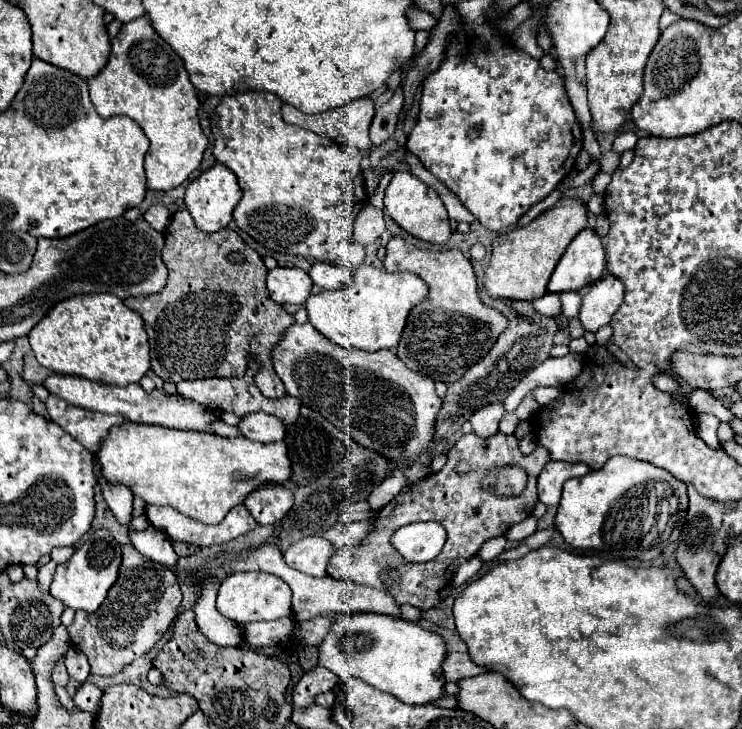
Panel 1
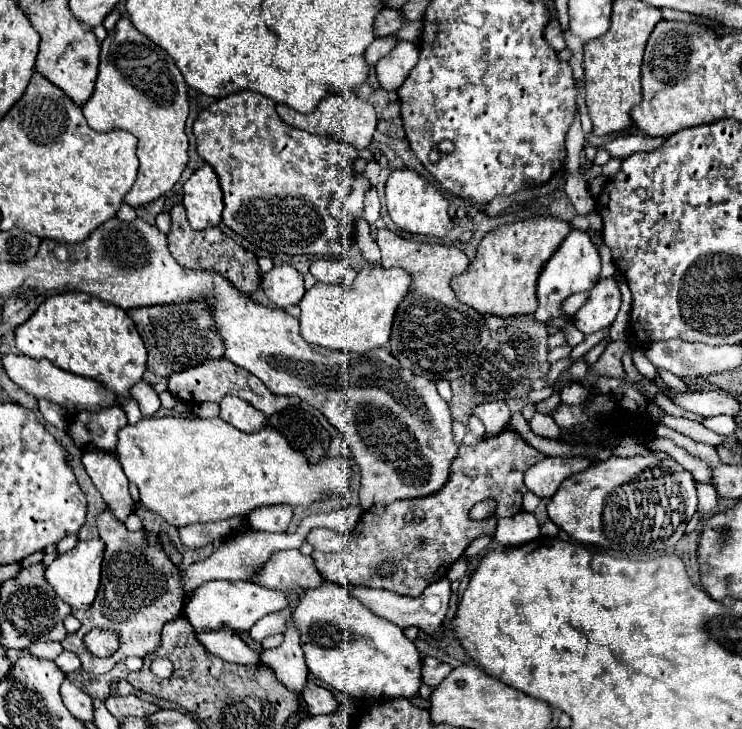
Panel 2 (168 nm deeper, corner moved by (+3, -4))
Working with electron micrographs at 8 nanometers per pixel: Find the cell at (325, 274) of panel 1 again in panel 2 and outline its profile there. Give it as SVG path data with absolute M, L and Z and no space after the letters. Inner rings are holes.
M313 260L311 262L311 274L315 276L315 280L323 282L323 284L343 284L349 286L355 280L355 270L343 262L343 260Z

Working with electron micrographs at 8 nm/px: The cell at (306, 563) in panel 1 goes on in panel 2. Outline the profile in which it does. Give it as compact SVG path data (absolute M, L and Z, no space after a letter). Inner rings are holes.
M299 550L275 552L261 572L257 584L273 590L293 590L293 588L319 588L325 580L315 568L311 556L303 556Z

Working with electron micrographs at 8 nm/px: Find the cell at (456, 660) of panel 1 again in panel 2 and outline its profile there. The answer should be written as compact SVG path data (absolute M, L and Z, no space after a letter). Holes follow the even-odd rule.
M427 656L425 662L423 662L423 674L421 674L423 676L423 684L429 684L429 686L437 688L445 680L445 676L449 676L451 670L453 668L449 664Z

